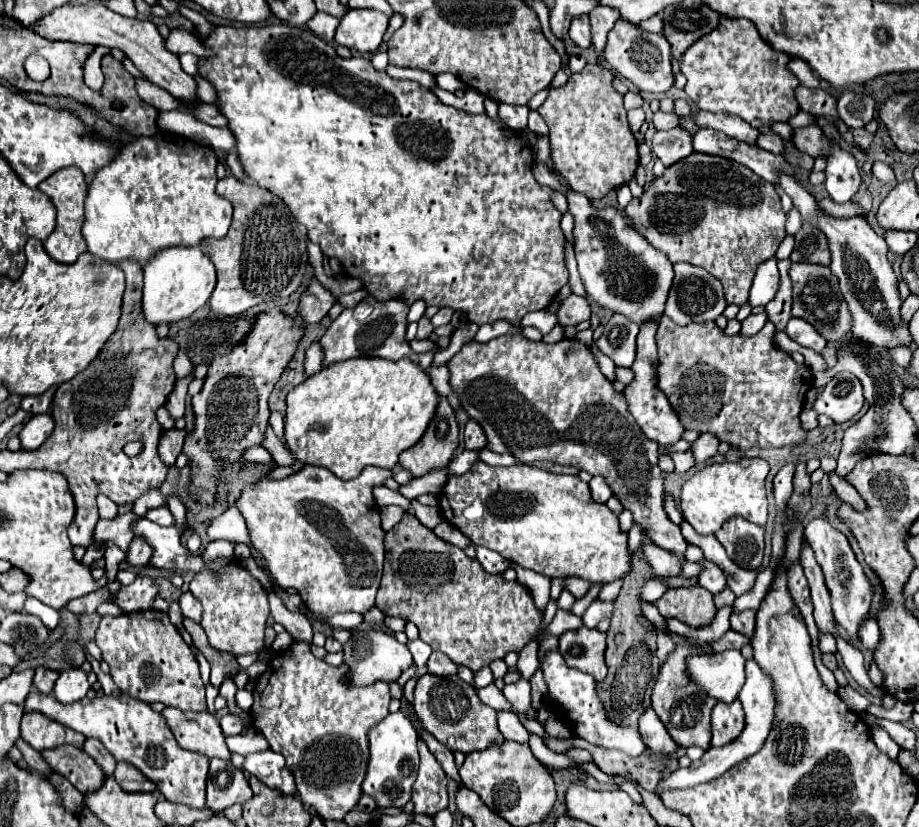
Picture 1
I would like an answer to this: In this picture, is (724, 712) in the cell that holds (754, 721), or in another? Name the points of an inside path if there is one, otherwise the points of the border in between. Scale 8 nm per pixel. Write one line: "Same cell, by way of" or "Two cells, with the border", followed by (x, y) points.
Two cells, with the border (712, 747), (728, 745), (731, 741), (737, 739), (740, 732), (743, 731), (744, 711), (738, 698)

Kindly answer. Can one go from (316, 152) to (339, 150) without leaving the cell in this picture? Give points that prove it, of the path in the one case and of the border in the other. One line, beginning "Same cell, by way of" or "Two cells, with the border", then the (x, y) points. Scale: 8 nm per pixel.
Same cell, by way of (327, 145)

